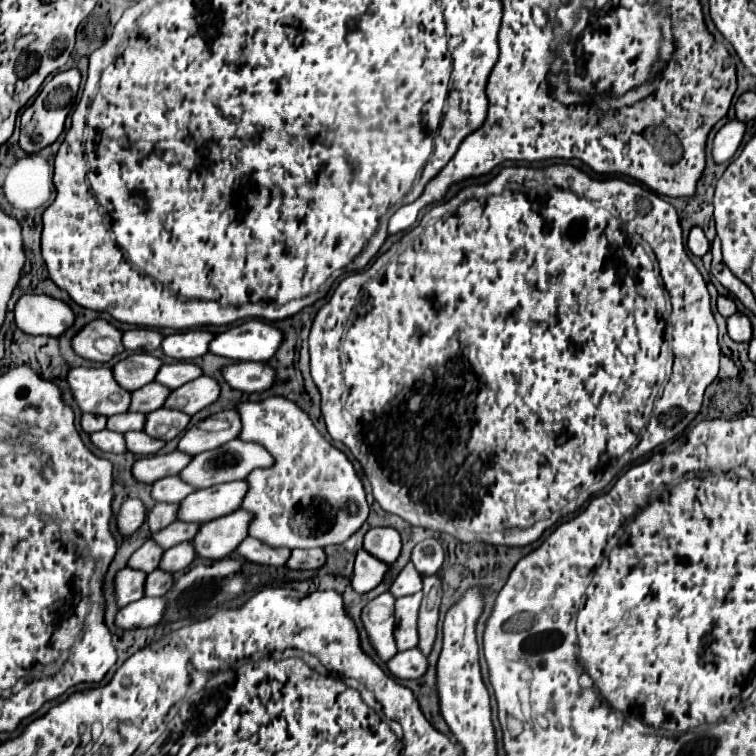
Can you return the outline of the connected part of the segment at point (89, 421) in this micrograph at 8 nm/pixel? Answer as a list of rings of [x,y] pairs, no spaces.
[[[83,414],[81,416],[81,428],[87,434],[97,432],[97,430],[103,430],[105,428],[105,422],[107,422],[107,418],[105,416],[97,416],[97,414]]]

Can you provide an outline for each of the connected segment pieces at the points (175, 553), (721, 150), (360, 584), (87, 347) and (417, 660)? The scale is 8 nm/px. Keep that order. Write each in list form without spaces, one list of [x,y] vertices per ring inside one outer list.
[[[181,542],[181,544],[163,552],[161,562],[159,562],[159,570],[169,572],[169,574],[181,572],[193,562],[193,558],[195,558],[195,552],[193,552],[191,542]]]
[[[731,120],[723,128],[719,128],[719,132],[713,138],[713,150],[711,150],[715,164],[727,162],[737,152],[743,134],[745,134],[745,124],[739,120]]]
[[[359,550],[357,558],[355,558],[355,570],[351,576],[353,590],[357,594],[367,594],[369,590],[373,590],[383,580],[383,574],[387,572],[387,568],[389,566],[385,562],[375,560],[365,550]]]
[[[97,318],[97,320],[85,324],[85,326],[71,338],[71,348],[75,350],[77,356],[81,356],[81,358],[85,358],[85,360],[107,362],[107,356],[103,356],[101,352],[97,352],[95,346],[93,346],[93,342],[95,342],[97,338],[101,338],[101,336],[109,336],[109,338],[113,338],[117,344],[121,344],[121,332],[119,332],[115,326],[111,326],[109,322]]]
[[[405,650],[405,652],[397,652],[389,662],[387,662],[389,672],[399,678],[399,680],[409,680],[409,678],[419,678],[425,674],[427,668],[427,658],[417,650]]]

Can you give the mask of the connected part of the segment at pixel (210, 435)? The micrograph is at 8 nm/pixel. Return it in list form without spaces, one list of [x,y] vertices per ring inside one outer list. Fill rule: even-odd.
[[[225,410],[225,412],[219,412],[215,414],[213,418],[217,420],[227,420],[231,426],[225,428],[225,430],[219,430],[219,432],[207,432],[203,430],[199,424],[191,426],[189,430],[185,430],[183,438],[179,440],[179,446],[177,450],[179,452],[185,452],[189,456],[197,456],[201,452],[207,452],[207,450],[213,450],[213,448],[219,448],[221,444],[237,438],[239,430],[241,430],[241,420],[239,420],[239,414],[235,410]]]

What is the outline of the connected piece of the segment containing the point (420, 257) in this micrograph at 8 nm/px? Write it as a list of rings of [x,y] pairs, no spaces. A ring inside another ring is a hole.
[[[549,164],[543,168],[525,168],[525,166],[509,166],[509,168],[501,168],[499,174],[487,182],[487,184],[479,184],[479,186],[465,186],[461,188],[451,200],[441,202],[437,206],[433,206],[429,212],[423,214],[423,218],[419,220],[419,224],[409,230],[399,242],[395,242],[385,254],[381,254],[369,268],[365,268],[363,272],[351,274],[345,280],[339,282],[339,286],[335,288],[331,300],[317,312],[313,326],[311,326],[309,334],[309,354],[310,354],[310,373],[313,376],[315,386],[321,392],[321,412],[327,424],[327,432],[333,440],[341,440],[351,454],[361,462],[371,488],[373,488],[373,498],[379,502],[379,506],[385,512],[397,514],[401,516],[405,522],[409,522],[411,526],[421,526],[421,528],[429,528],[429,530],[437,530],[437,532],[447,532],[453,538],[461,540],[461,542],[487,542],[487,544],[503,544],[503,546],[527,546],[535,540],[541,538],[541,534],[551,528],[553,524],[557,524],[565,514],[569,514],[571,510],[579,510],[591,496],[589,490],[594,490],[594,495],[602,492],[604,488],[635,458],[645,456],[647,452],[651,452],[655,446],[675,438],[677,434],[681,434],[691,420],[697,416],[701,402],[703,402],[703,392],[705,388],[717,378],[719,372],[719,344],[717,344],[717,324],[715,318],[711,314],[711,306],[709,306],[709,292],[705,286],[705,280],[701,276],[701,272],[697,270],[697,266],[691,262],[691,258],[685,252],[683,246],[683,232],[679,226],[679,216],[677,210],[665,202],[663,198],[659,198],[655,192],[651,192],[649,188],[643,188],[637,182],[627,182],[623,178],[591,178],[587,172],[579,170],[577,166],[571,164]],[[463,208],[479,208],[479,222],[473,222],[475,218],[465,218],[463,216]]]

